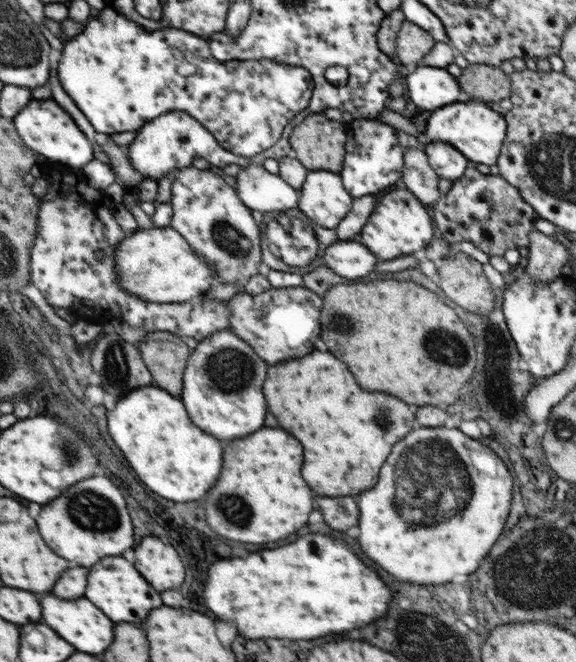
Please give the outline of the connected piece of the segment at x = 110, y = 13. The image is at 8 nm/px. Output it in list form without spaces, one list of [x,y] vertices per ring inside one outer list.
[[[104,7],[99,11],[98,17],[90,18],[87,21],[82,32],[63,43],[62,56],[60,56],[57,68],[58,80],[64,92],[76,102],[76,106],[84,112],[84,116],[88,116],[90,124],[92,124],[94,130],[98,133],[111,135],[117,132],[140,131],[147,122],[154,120],[154,118],[160,115],[172,111],[184,111],[190,114],[192,118],[196,118],[210,134],[213,134],[220,146],[233,152],[235,156],[251,159],[255,158],[257,154],[264,152],[264,150],[272,148],[272,146],[279,141],[288,122],[290,122],[298,112],[308,107],[308,103],[313,96],[313,75],[308,72],[306,68],[282,65],[265,59],[222,63],[212,57],[207,40],[199,38],[190,32],[185,32],[185,30],[178,30],[176,28],[149,30],[137,24],[137,21],[130,20],[129,17],[111,8]]]

